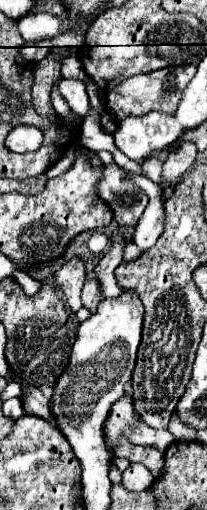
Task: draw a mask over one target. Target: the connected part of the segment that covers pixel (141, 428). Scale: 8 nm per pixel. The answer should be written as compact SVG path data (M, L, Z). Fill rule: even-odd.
M128 382L124 396L116 400L108 412L108 420L104 422L104 440L112 450L120 440L132 440L164 452L174 442L174 436L168 430L150 428L144 424L144 420L140 420L140 416L136 416L132 404L132 386Z

